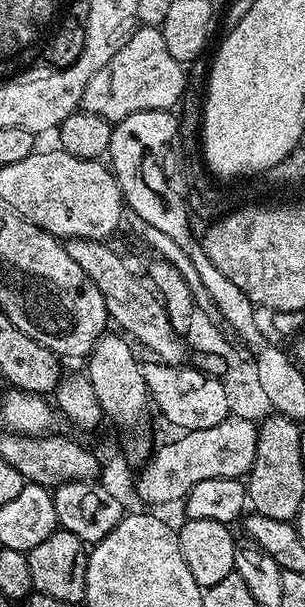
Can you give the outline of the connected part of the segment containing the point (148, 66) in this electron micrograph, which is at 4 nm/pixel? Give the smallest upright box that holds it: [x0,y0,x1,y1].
[82,28,185,123]

